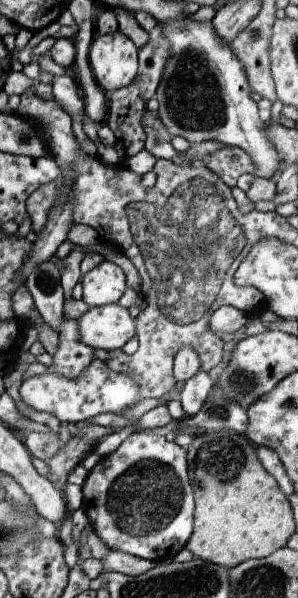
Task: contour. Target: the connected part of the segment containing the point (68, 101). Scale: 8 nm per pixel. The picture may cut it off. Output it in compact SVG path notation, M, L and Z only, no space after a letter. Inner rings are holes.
M55 75L51 84L55 100L61 104L61 109L72 118L74 127L80 127L83 120L84 102L79 98L81 92L78 90L77 82L68 75Z

